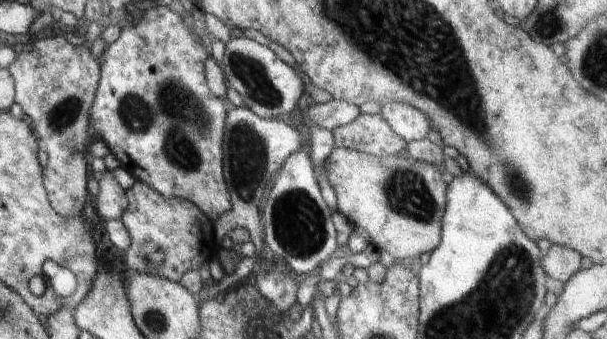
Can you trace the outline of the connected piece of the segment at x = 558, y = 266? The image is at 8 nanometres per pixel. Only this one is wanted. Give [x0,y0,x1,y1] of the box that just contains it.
[541,244,581,282]

